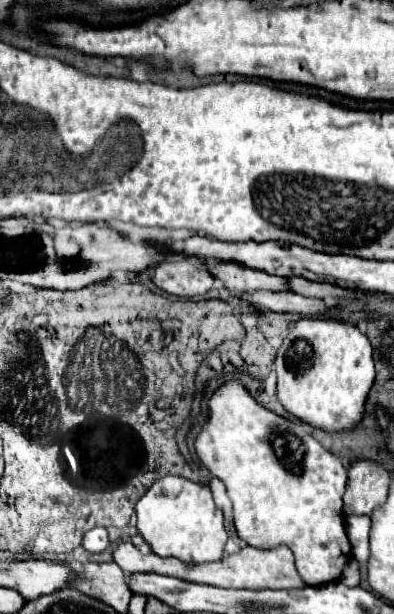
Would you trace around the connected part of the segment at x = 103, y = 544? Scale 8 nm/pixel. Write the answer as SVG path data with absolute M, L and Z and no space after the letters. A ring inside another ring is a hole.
M95 527L87 531L83 537L83 549L87 549L89 553L101 553L107 549L107 545L109 545L109 539L107 539L105 527Z

